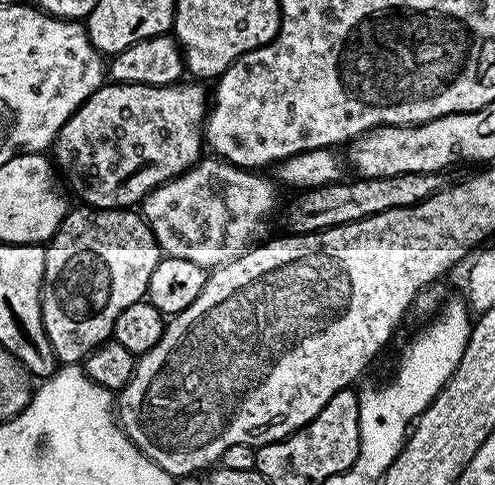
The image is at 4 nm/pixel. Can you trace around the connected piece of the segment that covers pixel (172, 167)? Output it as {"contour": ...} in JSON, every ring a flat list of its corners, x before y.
{"contour":[[180,81,164,87,136,83,108,82,98,87,61,125,53,144,54,166,67,178,75,195,89,207,131,209,142,204,153,189,190,171,205,151,205,120,209,110,209,91,202,82]]}

